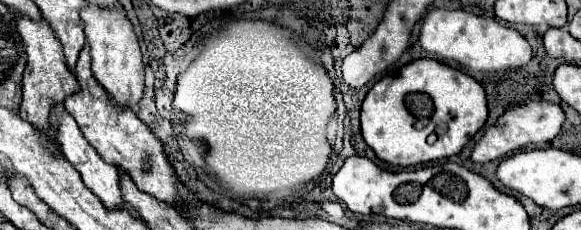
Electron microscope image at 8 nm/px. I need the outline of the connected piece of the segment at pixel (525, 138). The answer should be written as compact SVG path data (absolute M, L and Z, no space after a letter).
M530 100L522 106L514 106L508 108L498 120L496 124L492 124L484 136L478 140L478 144L472 150L472 160L474 162L492 162L496 158L502 158L526 144L544 144L550 142L562 128L564 122L564 112L560 108L560 104L554 102L546 102L546 100Z

